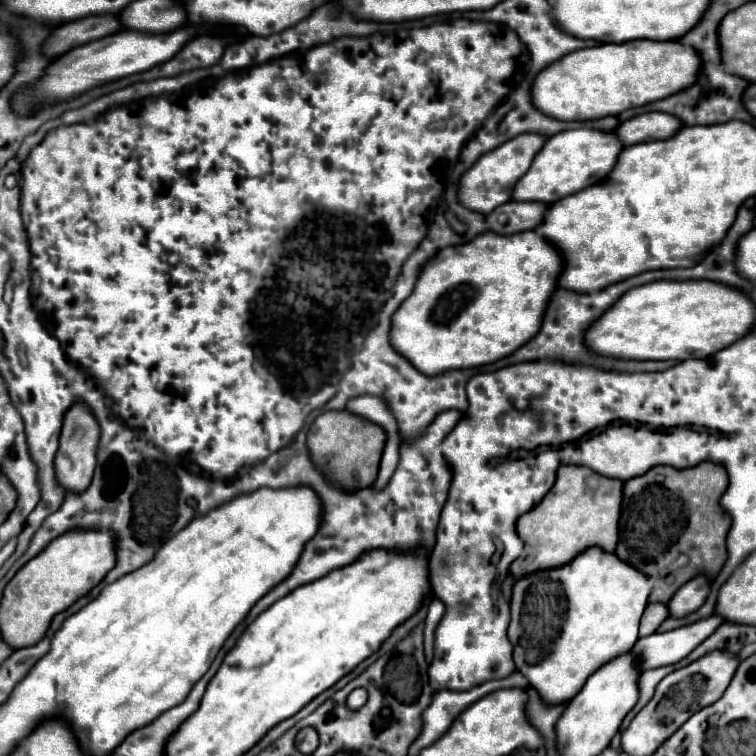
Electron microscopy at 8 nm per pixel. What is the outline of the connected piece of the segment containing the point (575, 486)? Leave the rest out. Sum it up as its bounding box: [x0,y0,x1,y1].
[510,466,624,576]

